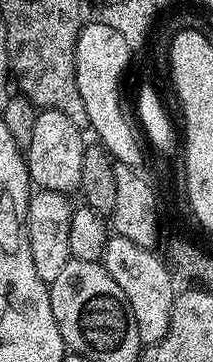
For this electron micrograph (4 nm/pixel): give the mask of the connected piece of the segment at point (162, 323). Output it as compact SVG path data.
M112 234L105 245L101 260L109 277L113 277L113 281L117 281L117 285L121 285L131 306L133 317L137 321L137 333L145 345L154 345L165 337L177 294L176 280L173 278L170 266L160 256L159 260L154 255L155 253L150 247L133 245L133 241L129 241L129 237Z

